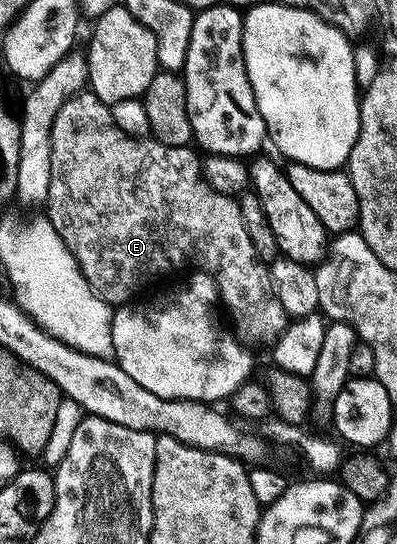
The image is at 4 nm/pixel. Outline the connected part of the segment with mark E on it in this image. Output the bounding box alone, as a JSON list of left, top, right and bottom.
[44,90,288,346]

